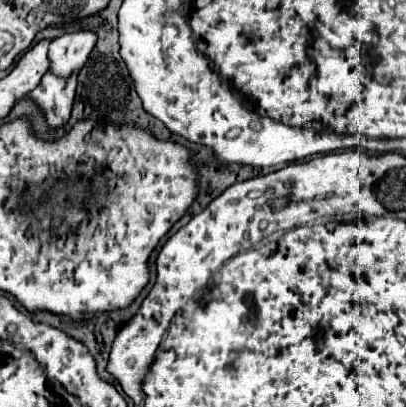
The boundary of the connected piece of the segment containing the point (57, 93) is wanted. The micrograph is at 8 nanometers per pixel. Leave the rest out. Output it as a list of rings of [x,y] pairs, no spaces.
[[[47,72],[41,78],[39,88],[35,88],[29,94],[29,98],[33,102],[37,102],[37,106],[43,112],[51,130],[57,130],[63,124],[67,124],[67,120],[71,116],[71,106],[75,100],[75,86],[77,86],[75,74],[69,80],[63,80],[63,78],[53,76],[51,72]]]

